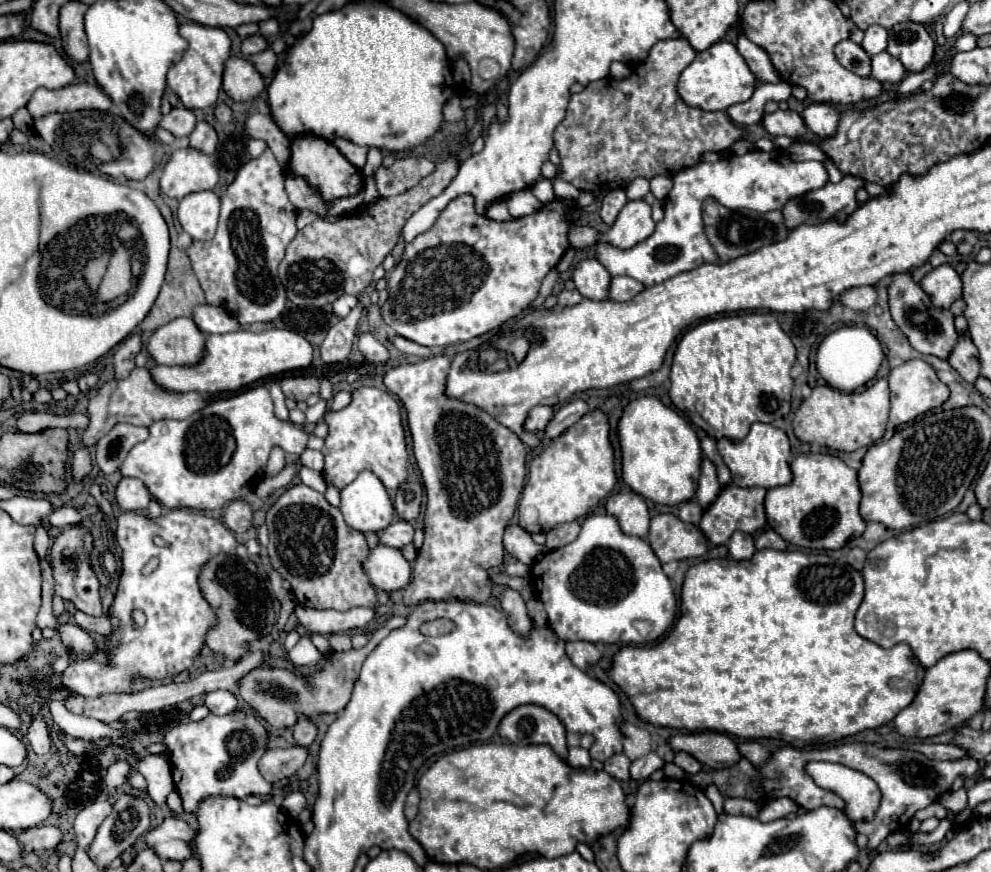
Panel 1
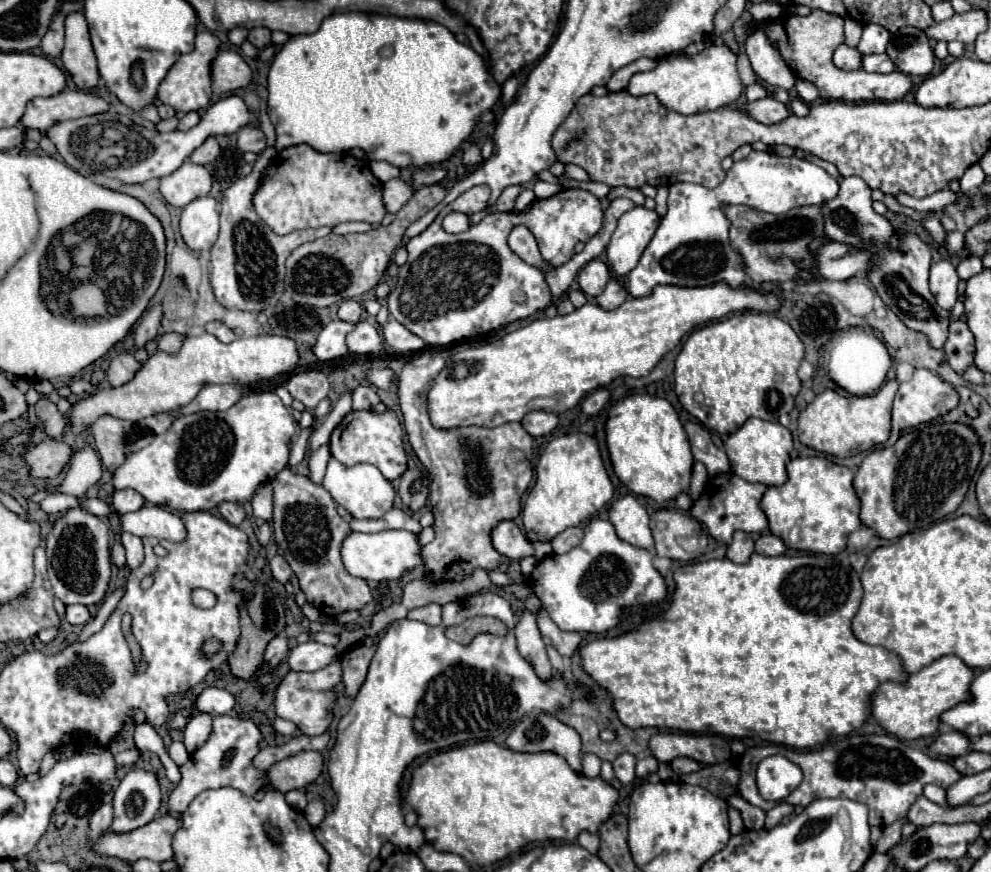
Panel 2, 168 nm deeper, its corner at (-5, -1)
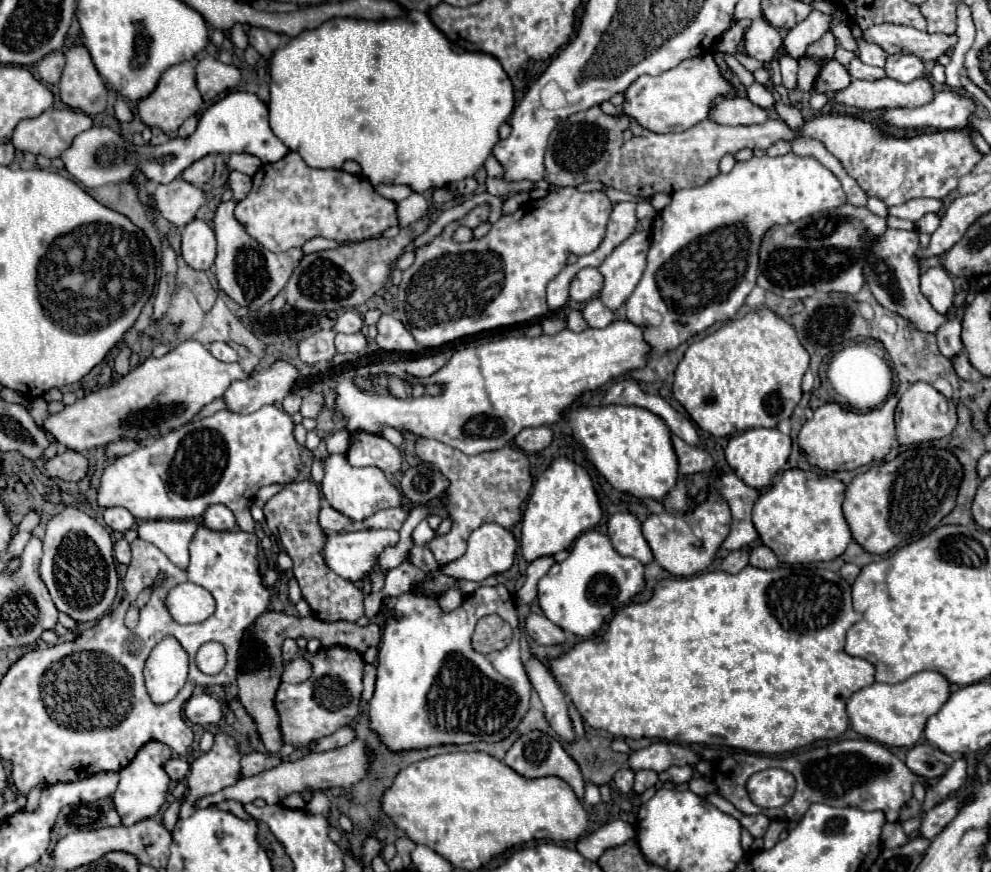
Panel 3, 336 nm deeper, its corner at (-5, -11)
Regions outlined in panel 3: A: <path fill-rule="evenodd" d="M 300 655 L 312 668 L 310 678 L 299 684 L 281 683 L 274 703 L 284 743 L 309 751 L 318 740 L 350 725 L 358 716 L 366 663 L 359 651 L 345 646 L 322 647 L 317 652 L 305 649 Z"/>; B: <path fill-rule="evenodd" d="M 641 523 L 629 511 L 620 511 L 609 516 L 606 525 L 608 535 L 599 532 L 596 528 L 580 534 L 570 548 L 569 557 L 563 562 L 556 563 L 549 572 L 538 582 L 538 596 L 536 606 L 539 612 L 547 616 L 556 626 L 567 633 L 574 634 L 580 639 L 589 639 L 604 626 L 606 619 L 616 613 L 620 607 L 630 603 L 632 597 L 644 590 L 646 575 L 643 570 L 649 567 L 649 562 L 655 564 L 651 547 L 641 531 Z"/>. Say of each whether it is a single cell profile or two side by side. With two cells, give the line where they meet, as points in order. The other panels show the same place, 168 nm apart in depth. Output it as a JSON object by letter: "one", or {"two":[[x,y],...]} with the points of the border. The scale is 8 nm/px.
{"A":"one","B":{"two":[[608,535],[612,547],[618,553],[635,557],[646,566]]}}

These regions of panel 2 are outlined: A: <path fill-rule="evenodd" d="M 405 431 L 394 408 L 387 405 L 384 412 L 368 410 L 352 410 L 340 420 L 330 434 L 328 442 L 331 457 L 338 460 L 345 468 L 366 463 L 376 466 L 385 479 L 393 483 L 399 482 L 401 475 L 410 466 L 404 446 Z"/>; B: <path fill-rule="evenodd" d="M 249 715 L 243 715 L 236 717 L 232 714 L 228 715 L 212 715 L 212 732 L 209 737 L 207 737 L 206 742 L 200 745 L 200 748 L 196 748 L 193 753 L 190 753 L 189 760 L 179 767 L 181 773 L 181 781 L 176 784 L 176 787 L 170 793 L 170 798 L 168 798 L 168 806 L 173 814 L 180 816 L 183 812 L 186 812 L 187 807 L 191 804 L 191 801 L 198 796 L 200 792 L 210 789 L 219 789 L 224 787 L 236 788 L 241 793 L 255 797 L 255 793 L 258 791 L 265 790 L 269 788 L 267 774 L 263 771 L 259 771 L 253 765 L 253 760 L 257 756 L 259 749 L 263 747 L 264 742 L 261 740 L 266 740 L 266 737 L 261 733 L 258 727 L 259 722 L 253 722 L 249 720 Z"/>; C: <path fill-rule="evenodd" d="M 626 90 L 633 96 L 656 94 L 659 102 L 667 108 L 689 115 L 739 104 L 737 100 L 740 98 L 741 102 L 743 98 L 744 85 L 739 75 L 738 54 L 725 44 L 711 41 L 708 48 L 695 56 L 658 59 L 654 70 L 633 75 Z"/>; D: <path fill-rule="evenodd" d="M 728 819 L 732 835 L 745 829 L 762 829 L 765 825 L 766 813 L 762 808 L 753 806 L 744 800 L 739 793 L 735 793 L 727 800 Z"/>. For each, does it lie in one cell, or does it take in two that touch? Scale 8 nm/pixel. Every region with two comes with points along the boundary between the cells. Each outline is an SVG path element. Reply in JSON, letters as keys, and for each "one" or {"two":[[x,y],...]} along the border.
{"A":"one","B":"one","C":"one","D":{"two":[[728,806],[730,805],[737,810],[746,828]]}}

